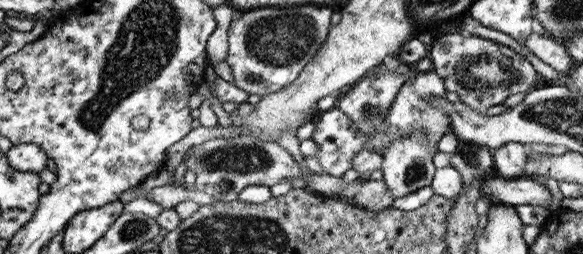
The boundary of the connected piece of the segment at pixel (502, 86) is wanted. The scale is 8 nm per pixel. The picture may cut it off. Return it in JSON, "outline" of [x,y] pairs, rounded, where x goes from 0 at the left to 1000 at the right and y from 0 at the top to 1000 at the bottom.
{"outline":[[[784,126],[744,154],[736,185],[736,224],[743,244],[739,280],[756,299],[763,358],[780,358],[794,409],[822,441],[834,441],[842,413],[863,413],[873,374],[909,362],[923,295],[902,224],[880,193],[840,154],[798,146]]]}

